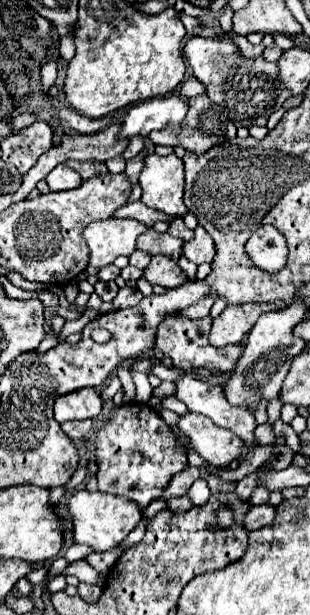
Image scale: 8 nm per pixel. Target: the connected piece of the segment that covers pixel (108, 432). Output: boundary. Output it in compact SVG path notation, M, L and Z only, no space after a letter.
M131 402L113 408L109 422L97 430L95 462L99 492L121 494L147 508L153 500L161 498L171 478L187 466L187 452L175 444L171 428L151 406Z

